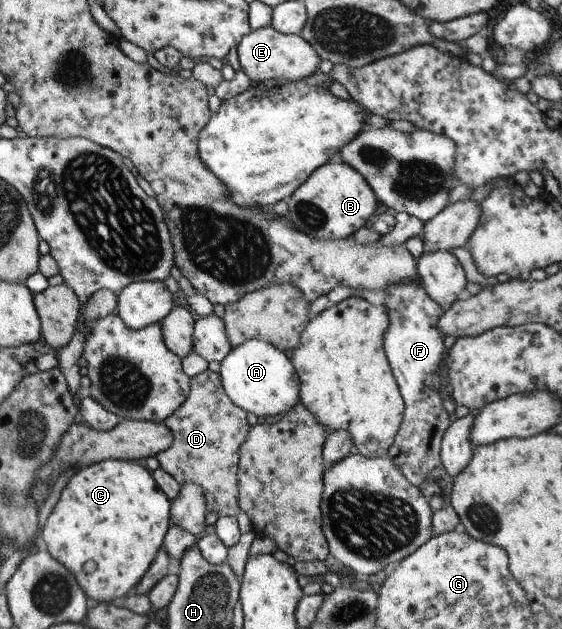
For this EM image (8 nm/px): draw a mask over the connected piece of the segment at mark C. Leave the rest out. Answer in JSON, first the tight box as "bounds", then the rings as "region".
{"bounds":[42,460,171,603],"region":[[[105,460],[78,470],[42,530],[48,552],[66,566],[92,602],[111,603],[143,580],[170,528],[171,501],[143,462]]]}

